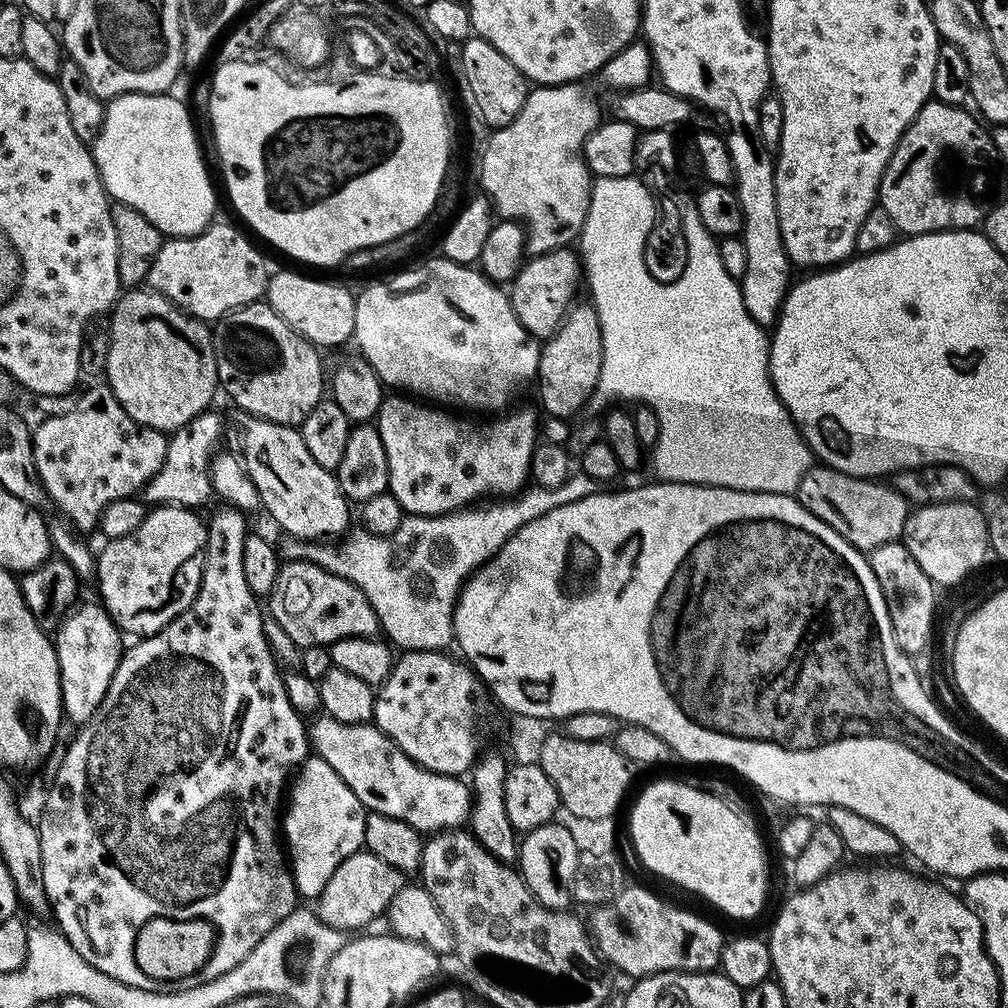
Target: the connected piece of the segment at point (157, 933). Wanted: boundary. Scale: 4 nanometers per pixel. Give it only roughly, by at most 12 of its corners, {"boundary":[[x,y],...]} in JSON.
{"boundary":[[151,919],[135,939],[144,974],[197,975],[215,944],[207,920]]}

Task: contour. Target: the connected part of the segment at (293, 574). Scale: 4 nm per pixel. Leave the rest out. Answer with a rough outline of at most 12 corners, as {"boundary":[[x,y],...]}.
{"boundary":[[280,565],[266,608],[297,649],[381,631],[346,578]]}

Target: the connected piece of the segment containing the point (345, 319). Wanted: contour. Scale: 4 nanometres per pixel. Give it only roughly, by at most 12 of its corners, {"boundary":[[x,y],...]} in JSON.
{"boundary":[[273,271],[266,303],[317,349],[356,334],[356,296]]}

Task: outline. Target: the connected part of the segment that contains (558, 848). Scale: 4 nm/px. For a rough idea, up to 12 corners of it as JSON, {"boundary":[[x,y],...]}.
{"boundary":[[559,822],[523,833],[518,871],[539,904],[573,903],[581,845]]}

